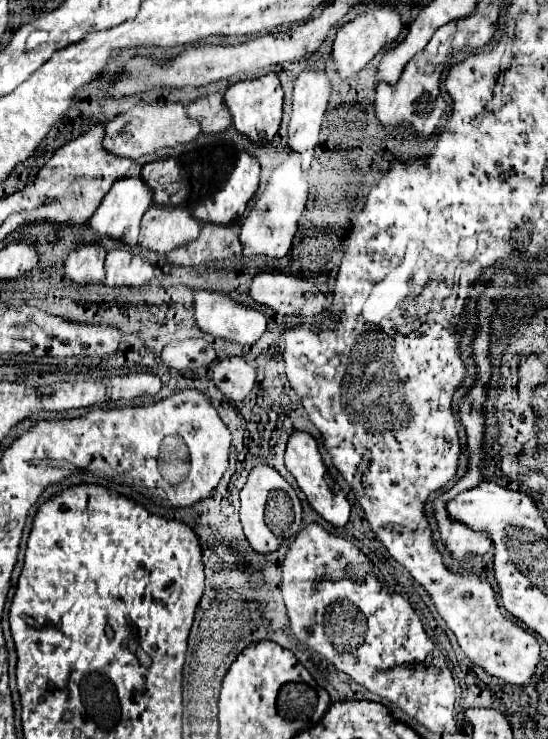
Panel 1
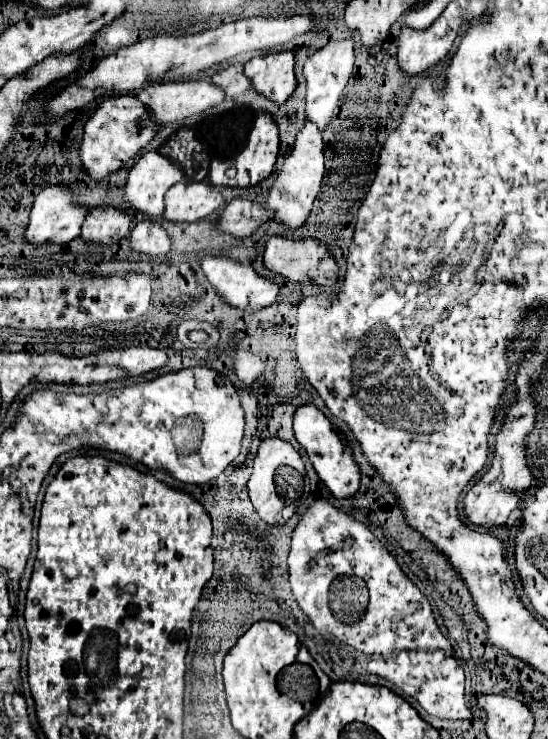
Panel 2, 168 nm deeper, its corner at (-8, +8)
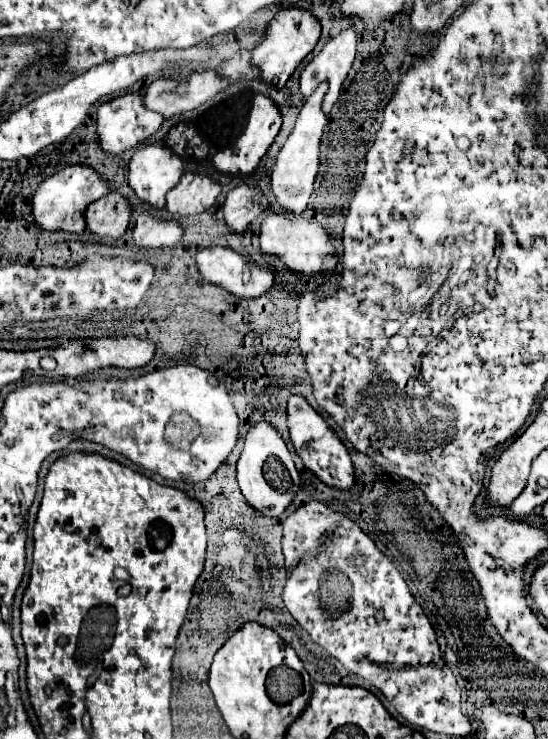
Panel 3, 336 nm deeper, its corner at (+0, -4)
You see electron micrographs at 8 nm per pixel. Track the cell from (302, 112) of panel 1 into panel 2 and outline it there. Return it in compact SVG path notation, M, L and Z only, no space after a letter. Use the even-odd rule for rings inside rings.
M355 38L331 40L321 50L311 54L305 62L303 74L307 80L307 106L305 106L307 120L313 120L315 124L319 124L321 130L329 124L331 114L337 108L341 92L343 92L343 88L353 72L353 64L355 64Z

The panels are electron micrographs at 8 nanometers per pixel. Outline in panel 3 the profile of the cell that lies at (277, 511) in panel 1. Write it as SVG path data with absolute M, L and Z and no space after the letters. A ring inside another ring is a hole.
M259 422L247 432L245 448L237 460L237 482L247 504L267 518L279 518L297 496L301 486L299 472L283 438L271 424Z

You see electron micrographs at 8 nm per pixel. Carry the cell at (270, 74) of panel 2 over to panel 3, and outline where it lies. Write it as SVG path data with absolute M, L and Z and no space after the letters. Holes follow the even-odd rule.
M287 8L279 10L279 14L271 20L267 28L265 40L251 52L251 64L259 70L259 80L265 84L271 84L273 88L285 88L287 80L295 72L295 68L301 64L301 60L315 48L321 34L321 26L313 14L299 8Z

